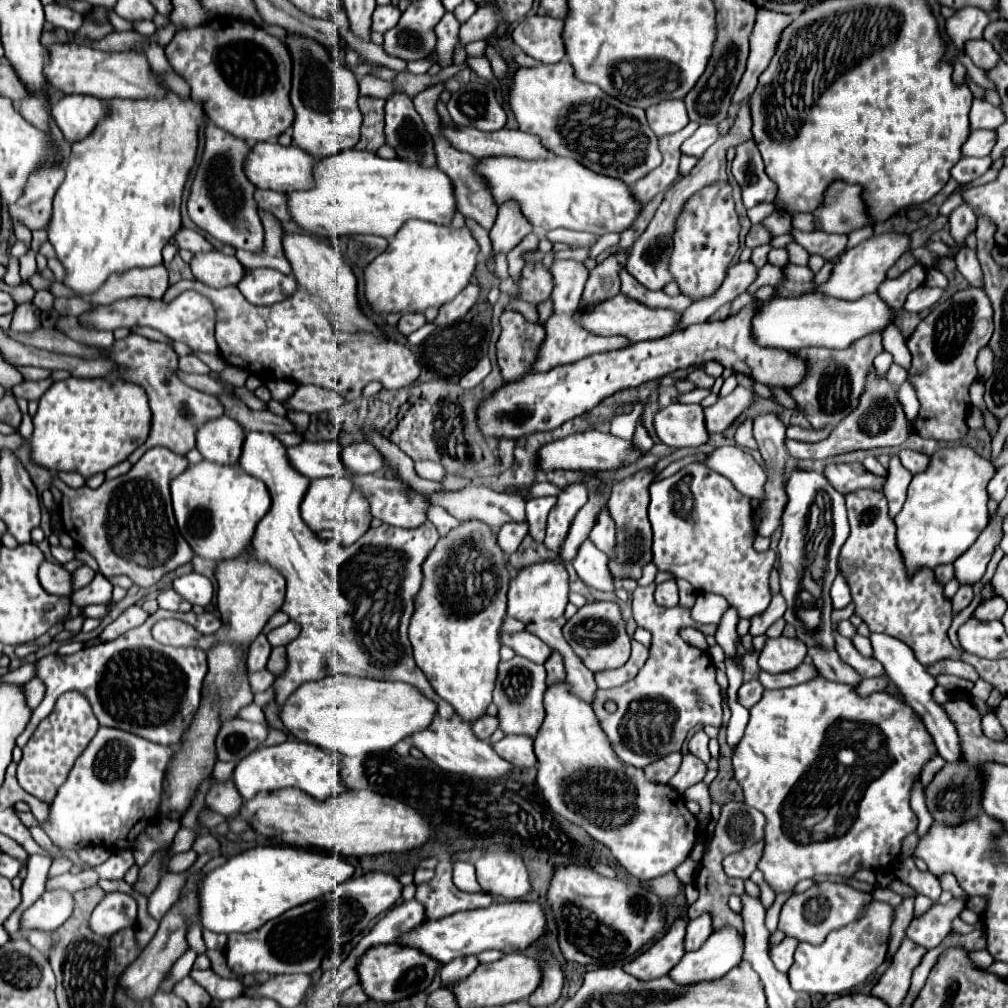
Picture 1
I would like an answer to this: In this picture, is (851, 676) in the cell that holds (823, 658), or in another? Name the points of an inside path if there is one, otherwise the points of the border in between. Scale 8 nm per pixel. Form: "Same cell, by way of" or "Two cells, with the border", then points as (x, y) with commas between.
Same cell, by way of (835, 664)

